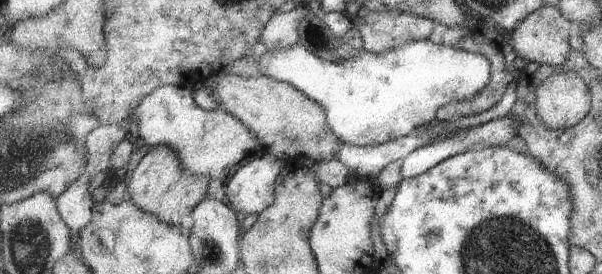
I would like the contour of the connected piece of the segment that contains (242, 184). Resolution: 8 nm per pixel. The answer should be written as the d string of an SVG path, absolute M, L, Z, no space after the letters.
M265 153L240 172L228 184L229 204L242 217L263 215L276 202L276 187L288 161Z

